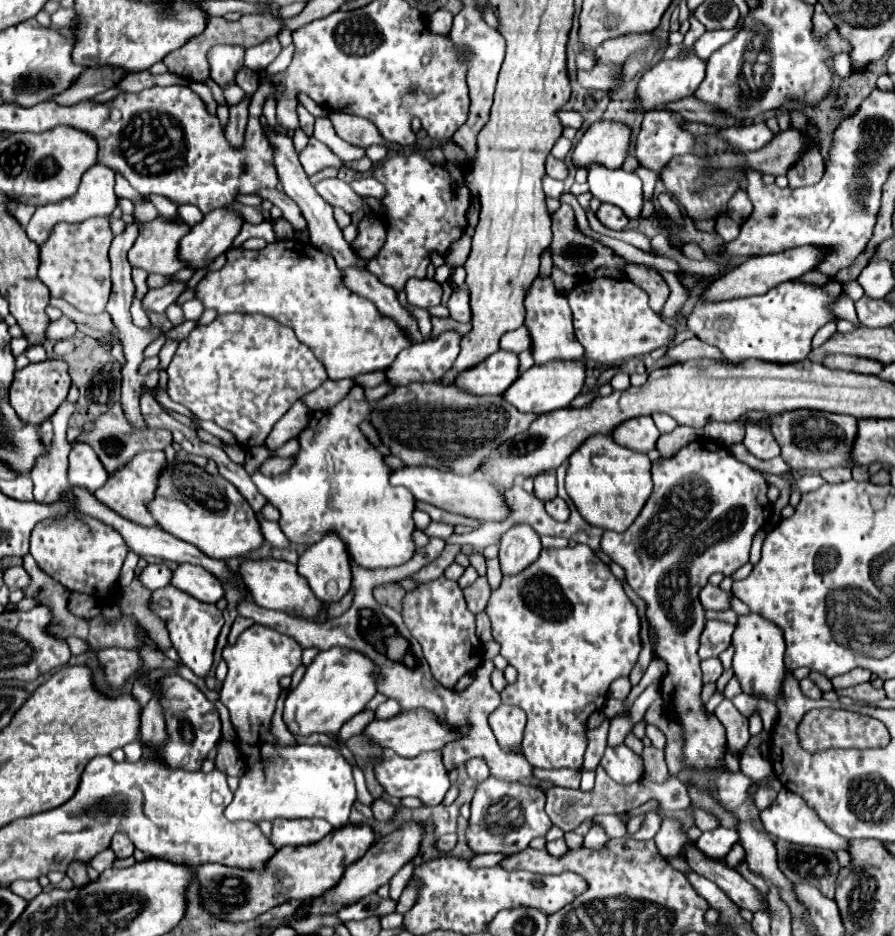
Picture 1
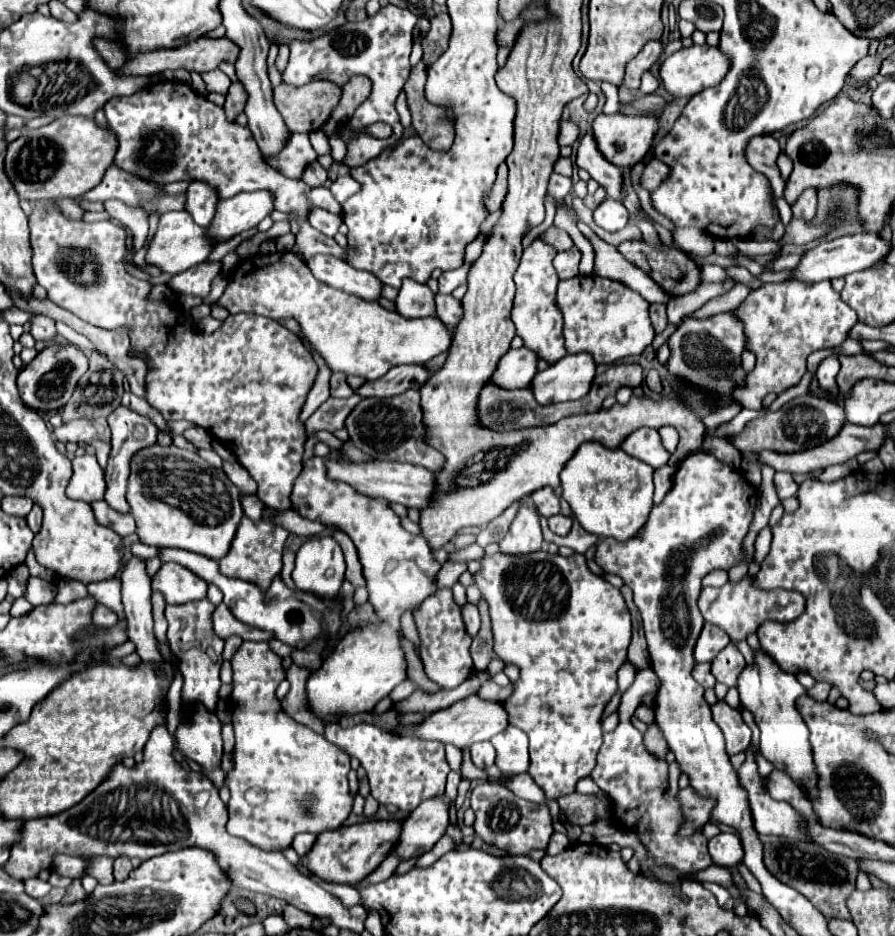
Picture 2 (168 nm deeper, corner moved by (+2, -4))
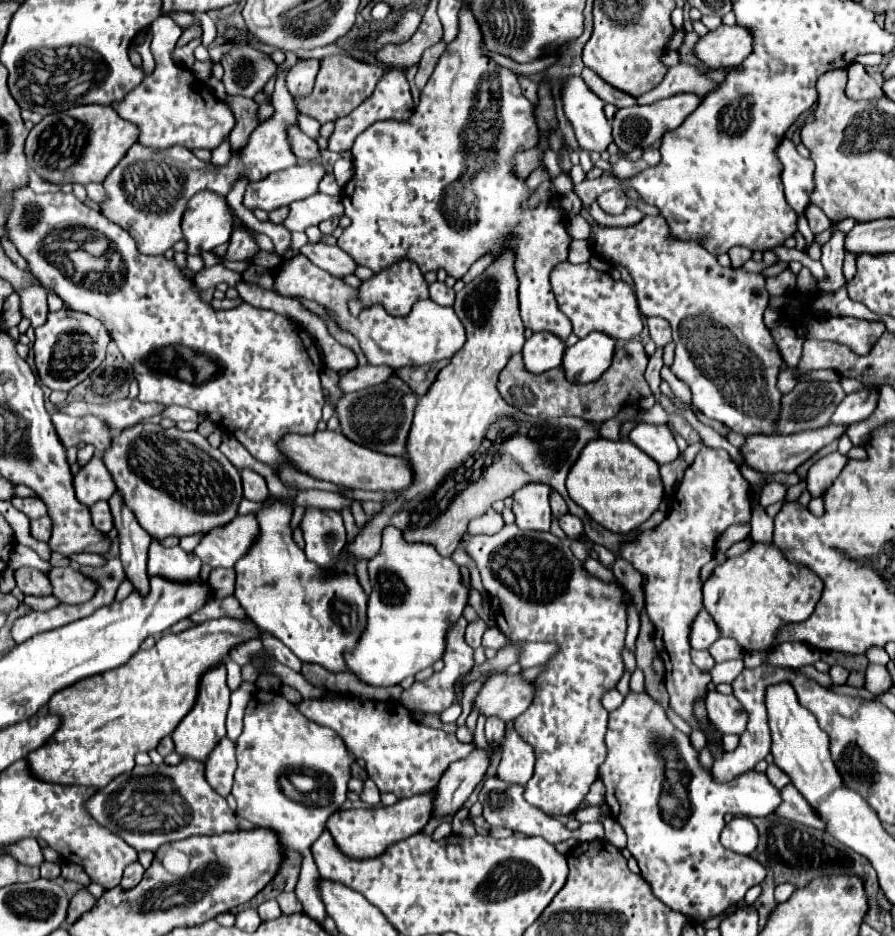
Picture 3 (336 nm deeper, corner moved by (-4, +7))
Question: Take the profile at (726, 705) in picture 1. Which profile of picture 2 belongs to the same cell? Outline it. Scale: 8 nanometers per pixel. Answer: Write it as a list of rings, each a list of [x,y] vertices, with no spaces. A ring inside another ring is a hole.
[[[720,701],[712,707],[712,719],[722,729],[726,739],[726,753],[736,755],[740,751],[746,751],[750,745],[750,729],[742,721],[742,715],[738,709],[730,707],[726,701]]]

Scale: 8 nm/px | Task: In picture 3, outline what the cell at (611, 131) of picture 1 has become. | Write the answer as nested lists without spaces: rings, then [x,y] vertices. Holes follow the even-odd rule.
[[[674,94],[666,100],[658,100],[650,106],[622,108],[616,112],[616,116],[612,120],[612,138],[620,150],[634,150],[634,148],[646,150],[654,142],[658,142],[668,130],[678,128],[700,106],[700,102],[702,102],[702,98],[696,94]]]

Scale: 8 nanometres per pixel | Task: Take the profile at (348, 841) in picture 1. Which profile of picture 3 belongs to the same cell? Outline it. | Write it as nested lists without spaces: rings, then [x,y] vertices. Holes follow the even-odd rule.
[[[434,792],[412,796],[398,800],[392,806],[376,806],[376,808],[352,808],[352,810],[336,810],[328,820],[328,832],[340,846],[340,850],[346,856],[352,858],[372,858],[380,856],[388,844],[394,844],[396,840],[404,840],[416,832],[422,832],[428,820],[432,818],[434,810]]]

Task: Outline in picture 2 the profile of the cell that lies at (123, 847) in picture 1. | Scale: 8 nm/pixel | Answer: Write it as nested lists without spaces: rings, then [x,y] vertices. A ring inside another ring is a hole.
[[[128,857],[114,859],[114,879],[126,879],[130,871],[132,871],[132,863]]]

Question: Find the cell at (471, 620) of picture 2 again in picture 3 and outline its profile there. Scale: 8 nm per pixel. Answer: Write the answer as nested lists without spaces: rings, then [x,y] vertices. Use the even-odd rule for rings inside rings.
[[[478,618],[476,622],[472,622],[472,624],[468,624],[466,636],[464,636],[464,638],[466,638],[466,644],[468,644],[470,648],[478,648],[484,630],[486,630],[486,624],[484,624],[480,618]]]

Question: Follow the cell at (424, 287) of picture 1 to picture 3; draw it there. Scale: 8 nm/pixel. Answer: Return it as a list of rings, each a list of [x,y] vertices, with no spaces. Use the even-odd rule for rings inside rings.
[[[398,260],[398,262],[392,264],[392,268],[386,268],[378,274],[374,274],[370,280],[364,280],[358,288],[356,298],[348,300],[348,304],[350,304],[350,310],[352,310],[350,314],[358,314],[364,308],[370,308],[374,304],[382,304],[388,314],[406,316],[412,310],[412,306],[418,300],[424,300],[424,298],[428,298],[428,284],[426,284],[420,268],[412,260]]]

